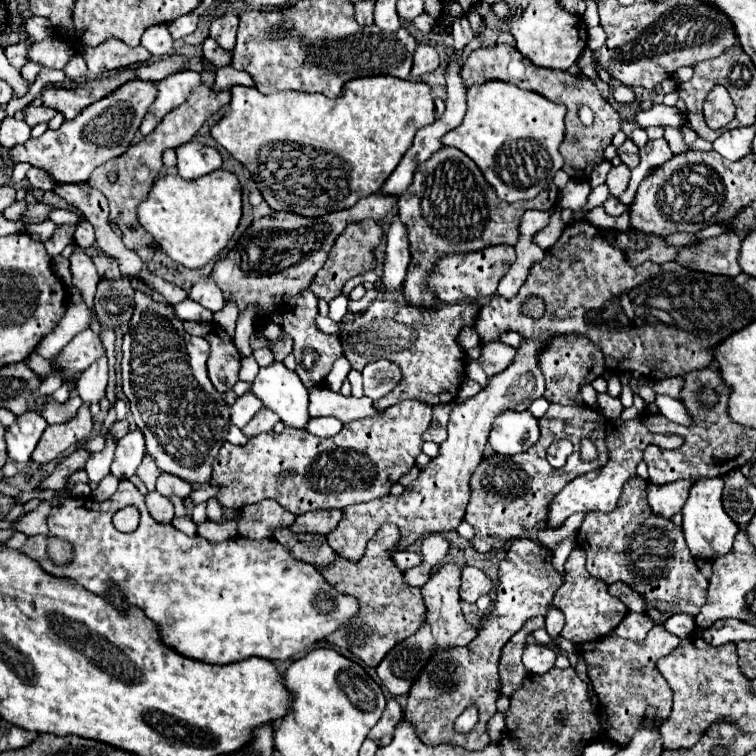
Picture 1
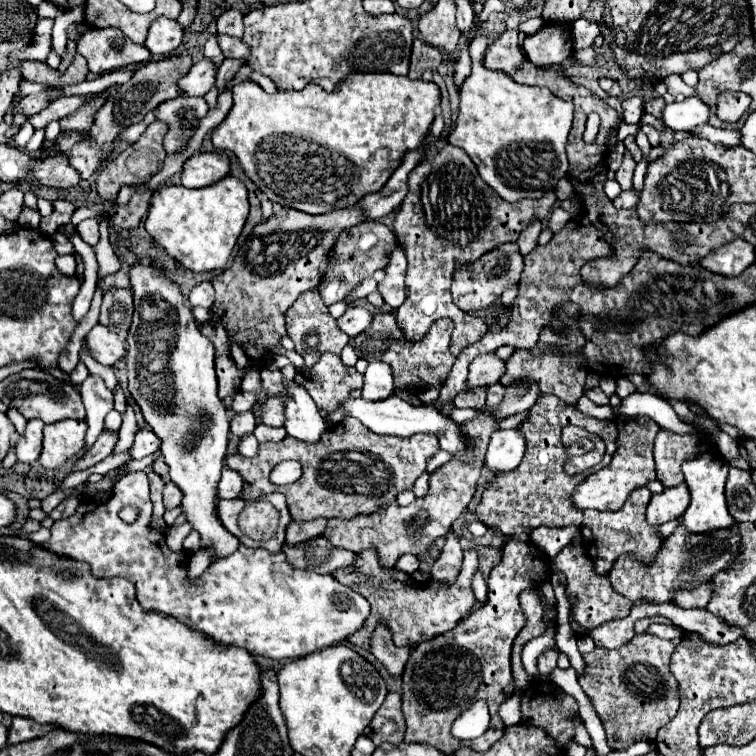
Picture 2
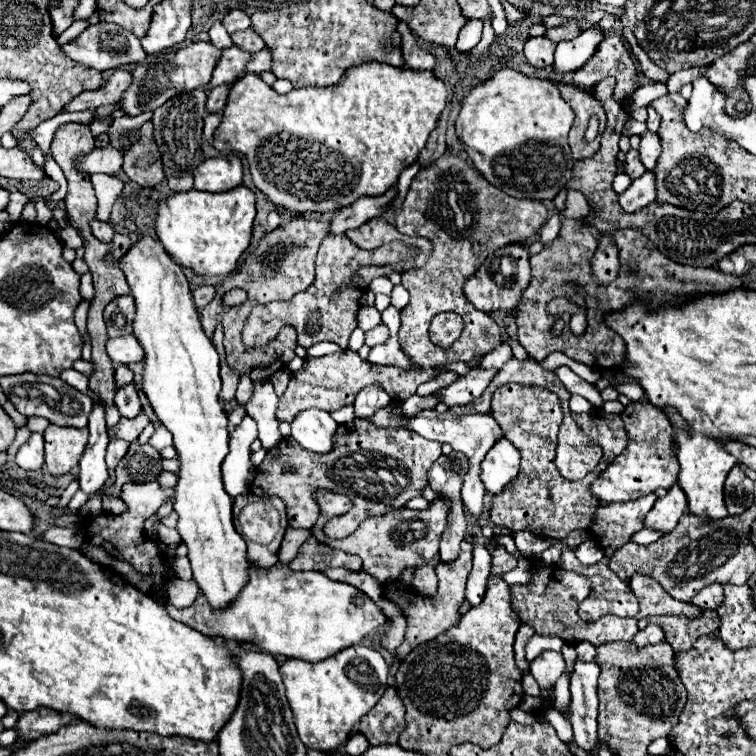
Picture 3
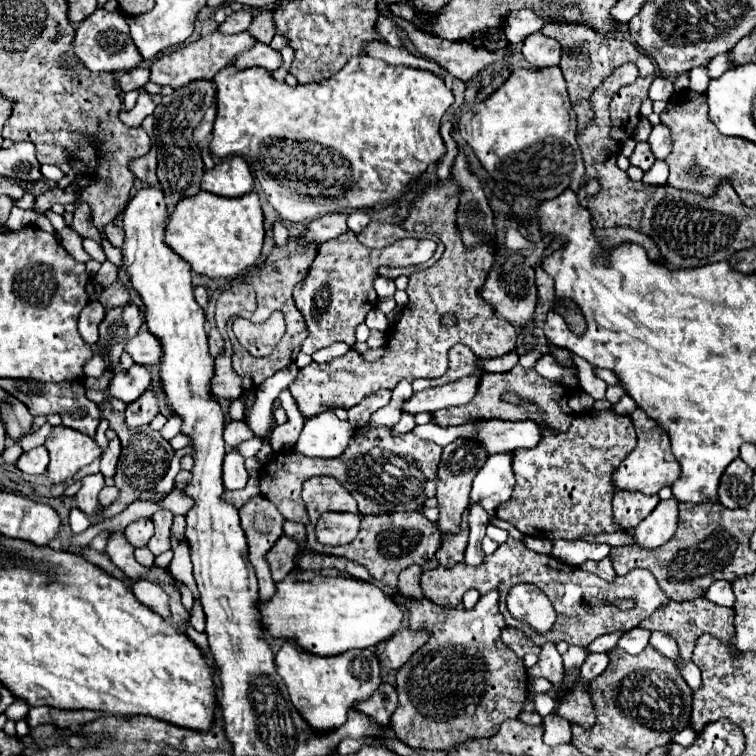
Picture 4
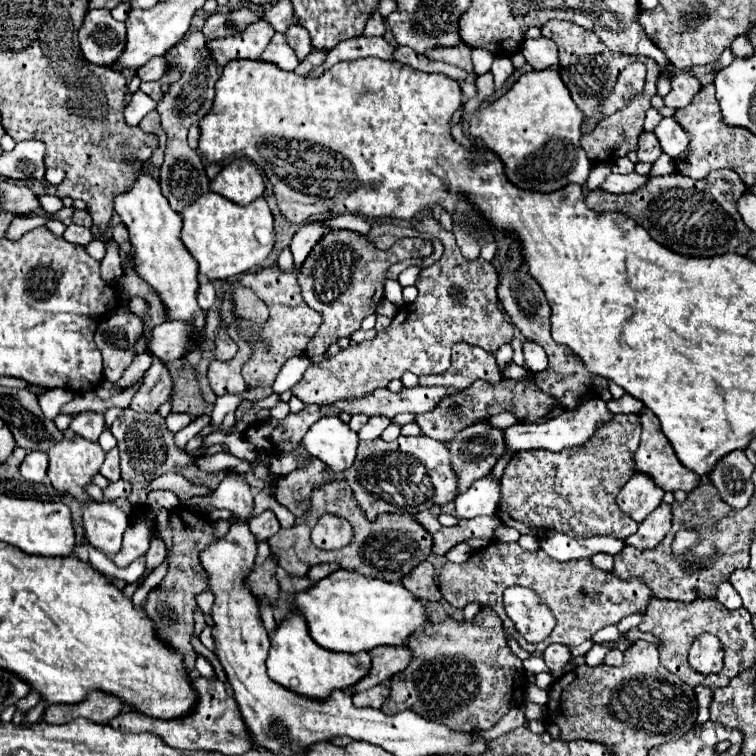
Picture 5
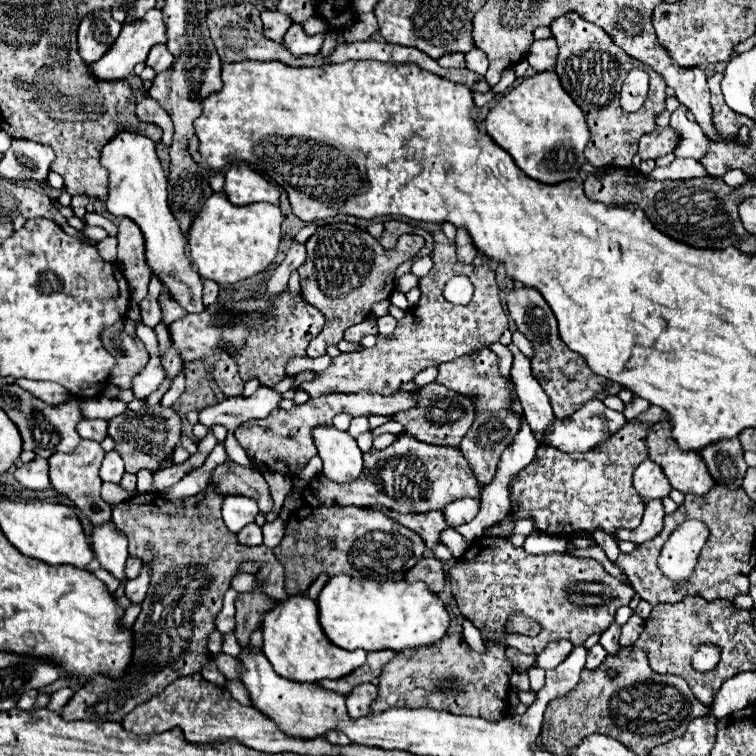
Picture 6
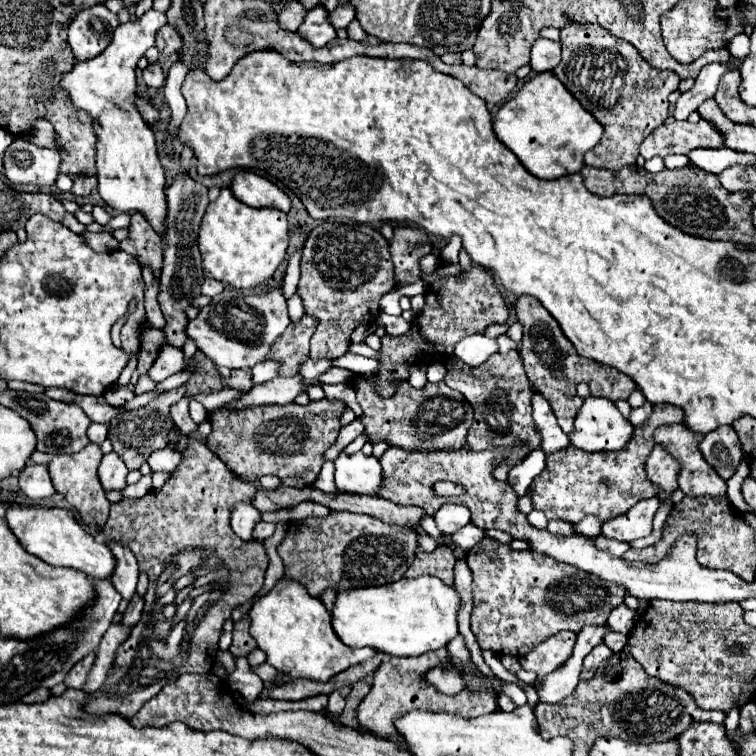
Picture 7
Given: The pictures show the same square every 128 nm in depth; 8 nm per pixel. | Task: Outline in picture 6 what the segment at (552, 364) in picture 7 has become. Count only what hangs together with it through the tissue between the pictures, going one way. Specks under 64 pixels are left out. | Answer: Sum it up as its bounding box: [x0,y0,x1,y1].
[506,286,624,420]

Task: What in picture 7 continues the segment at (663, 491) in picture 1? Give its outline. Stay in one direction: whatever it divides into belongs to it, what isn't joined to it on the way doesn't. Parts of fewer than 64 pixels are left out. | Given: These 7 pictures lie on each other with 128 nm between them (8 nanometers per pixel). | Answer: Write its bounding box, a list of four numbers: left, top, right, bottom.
[602,498,660,542]

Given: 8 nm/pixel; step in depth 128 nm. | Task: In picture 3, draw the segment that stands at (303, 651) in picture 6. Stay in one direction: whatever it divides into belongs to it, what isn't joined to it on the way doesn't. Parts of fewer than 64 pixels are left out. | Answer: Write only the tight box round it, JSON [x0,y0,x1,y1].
[280,644,388,752]

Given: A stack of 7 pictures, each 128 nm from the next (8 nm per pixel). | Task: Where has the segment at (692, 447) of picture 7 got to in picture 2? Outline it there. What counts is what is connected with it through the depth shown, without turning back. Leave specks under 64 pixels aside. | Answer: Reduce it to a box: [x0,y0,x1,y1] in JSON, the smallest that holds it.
[572,418,660,510]

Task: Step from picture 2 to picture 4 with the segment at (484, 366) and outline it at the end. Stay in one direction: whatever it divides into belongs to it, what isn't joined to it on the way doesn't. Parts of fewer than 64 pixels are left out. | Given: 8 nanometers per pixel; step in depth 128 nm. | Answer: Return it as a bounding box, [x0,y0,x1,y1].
[402,378,480,414]

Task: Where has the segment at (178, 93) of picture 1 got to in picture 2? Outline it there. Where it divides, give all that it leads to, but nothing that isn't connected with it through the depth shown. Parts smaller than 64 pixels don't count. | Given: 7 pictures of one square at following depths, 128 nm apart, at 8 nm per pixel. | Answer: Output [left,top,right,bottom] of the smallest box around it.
[118,58,218,144]

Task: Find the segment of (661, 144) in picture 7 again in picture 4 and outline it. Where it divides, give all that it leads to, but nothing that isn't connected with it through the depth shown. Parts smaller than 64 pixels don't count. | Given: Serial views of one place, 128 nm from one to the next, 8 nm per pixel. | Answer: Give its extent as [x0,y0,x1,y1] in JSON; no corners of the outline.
[630,142,654,172]

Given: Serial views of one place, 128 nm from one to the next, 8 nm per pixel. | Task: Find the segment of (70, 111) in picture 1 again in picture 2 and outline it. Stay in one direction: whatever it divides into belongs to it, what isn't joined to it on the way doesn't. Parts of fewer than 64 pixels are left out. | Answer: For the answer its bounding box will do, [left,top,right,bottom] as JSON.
[14,92,106,134]

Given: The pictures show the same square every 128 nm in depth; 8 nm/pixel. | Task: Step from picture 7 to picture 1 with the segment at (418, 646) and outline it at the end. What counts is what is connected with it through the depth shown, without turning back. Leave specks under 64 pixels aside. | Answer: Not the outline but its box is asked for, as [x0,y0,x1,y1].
[22,480,360,664]

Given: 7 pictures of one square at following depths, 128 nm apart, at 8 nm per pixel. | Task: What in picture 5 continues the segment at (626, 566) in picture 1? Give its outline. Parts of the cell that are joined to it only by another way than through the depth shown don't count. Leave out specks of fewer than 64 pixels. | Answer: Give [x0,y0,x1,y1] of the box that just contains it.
[616,472,742,610]

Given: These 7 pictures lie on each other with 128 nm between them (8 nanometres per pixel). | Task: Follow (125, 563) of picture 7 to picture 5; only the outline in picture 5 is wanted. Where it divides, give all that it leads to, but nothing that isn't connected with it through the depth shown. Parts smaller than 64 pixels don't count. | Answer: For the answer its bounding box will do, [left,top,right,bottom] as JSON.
[84,502,128,556]

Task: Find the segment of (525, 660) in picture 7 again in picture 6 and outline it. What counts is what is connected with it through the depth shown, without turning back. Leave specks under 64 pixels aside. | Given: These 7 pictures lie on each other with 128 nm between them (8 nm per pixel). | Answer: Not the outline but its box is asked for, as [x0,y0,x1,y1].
[536,640,572,670]

